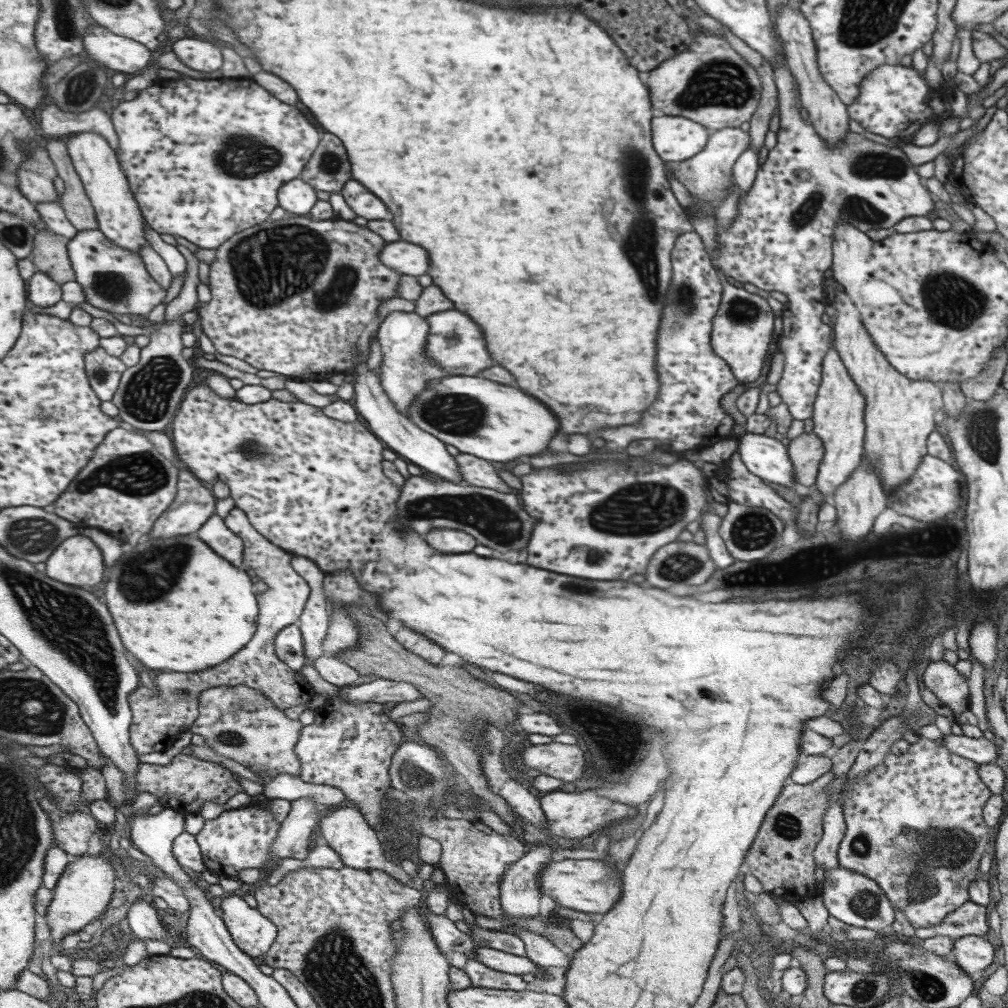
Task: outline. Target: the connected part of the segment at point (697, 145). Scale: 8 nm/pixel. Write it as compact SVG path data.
M660 114L653 117L653 146L665 162L688 161L704 148L710 136L708 128L691 118Z

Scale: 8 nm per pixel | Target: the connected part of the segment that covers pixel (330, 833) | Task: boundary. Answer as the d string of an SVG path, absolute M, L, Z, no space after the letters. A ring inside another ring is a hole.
M344 806L331 812L328 811L323 814L320 822L323 838L331 848L334 848L339 853L345 867L356 868L357 870L383 870L401 884L410 886L409 875L398 864L389 862L385 858L385 850L383 850L379 832L368 822L359 807Z

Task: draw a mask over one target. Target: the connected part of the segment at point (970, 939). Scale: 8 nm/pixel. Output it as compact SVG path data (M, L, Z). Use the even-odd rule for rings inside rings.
M969 935L957 938L952 952L957 965L971 977L985 970L993 960L991 944L981 936Z

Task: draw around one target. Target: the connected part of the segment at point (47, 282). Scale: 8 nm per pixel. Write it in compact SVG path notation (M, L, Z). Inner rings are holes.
M38 270L27 283L28 300L31 306L47 308L63 300L63 285L47 273Z

